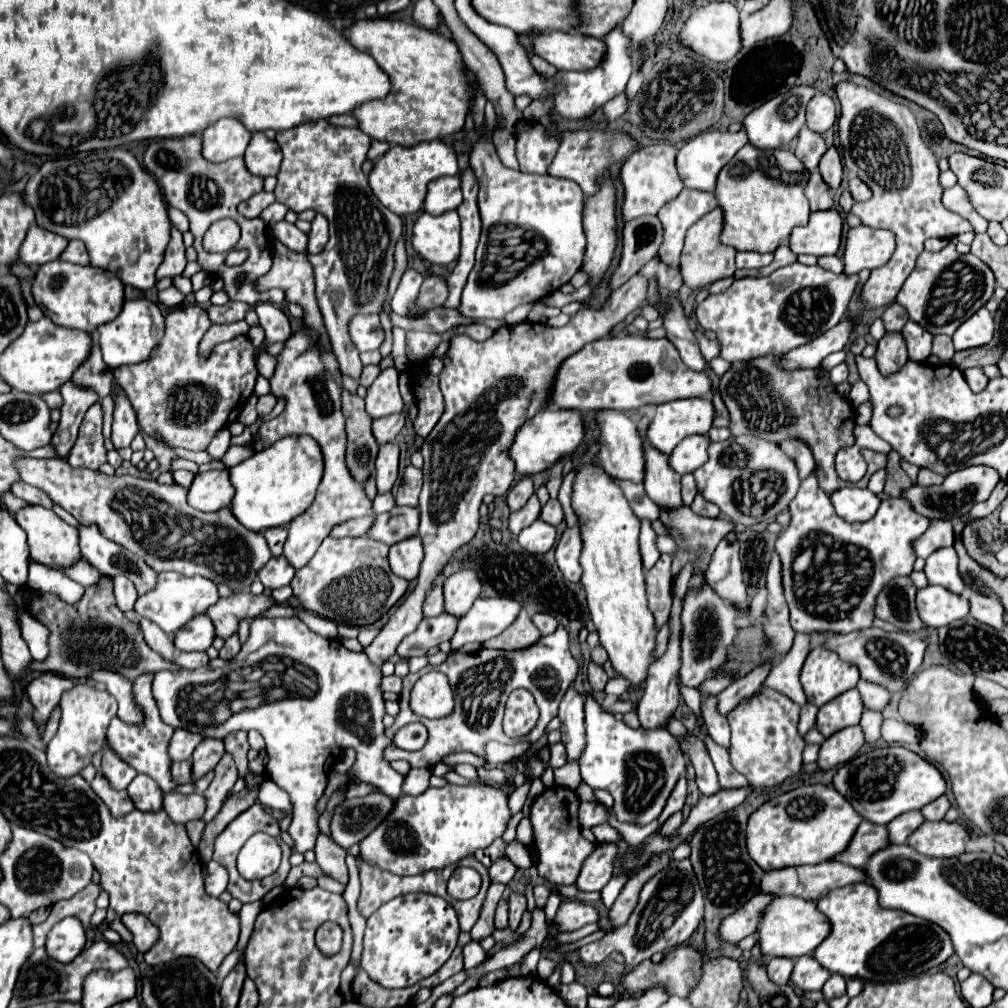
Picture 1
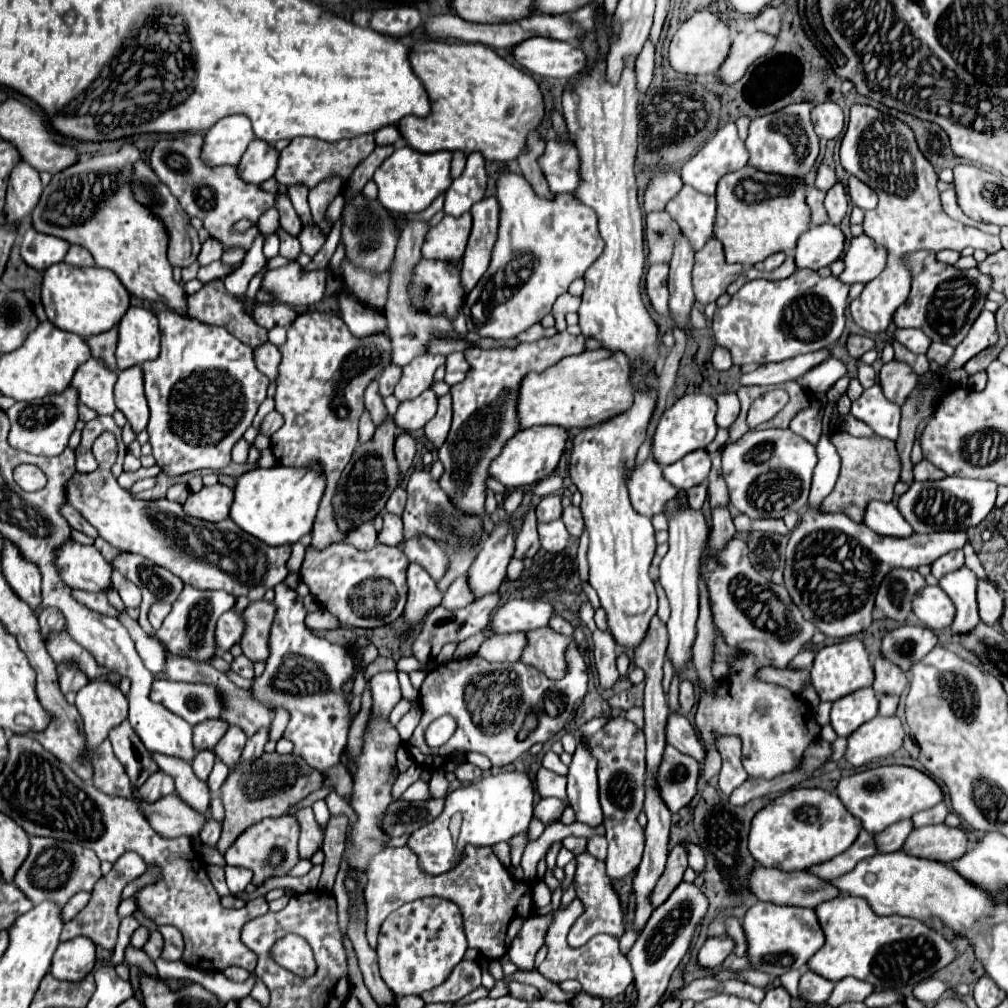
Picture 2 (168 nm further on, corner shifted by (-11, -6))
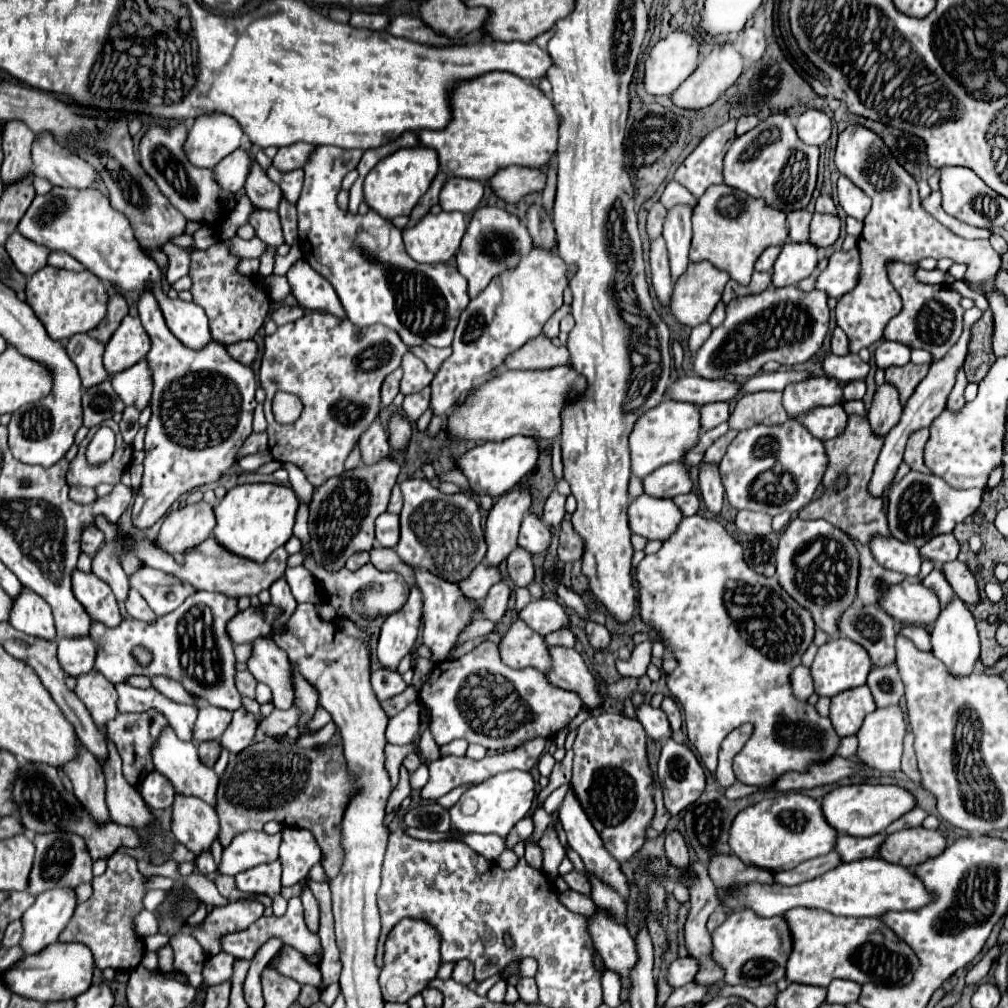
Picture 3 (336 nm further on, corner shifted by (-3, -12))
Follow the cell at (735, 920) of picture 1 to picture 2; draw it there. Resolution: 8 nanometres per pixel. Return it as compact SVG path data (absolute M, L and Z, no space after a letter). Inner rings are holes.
M727 935L707 939L705 945L697 953L697 965L705 967L705 969L717 967L731 951L733 951L733 941Z

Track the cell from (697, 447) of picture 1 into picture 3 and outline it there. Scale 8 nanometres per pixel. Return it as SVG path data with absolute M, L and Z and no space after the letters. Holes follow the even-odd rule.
M681 461L663 465L643 479L643 489L651 497L675 497L681 493L689 493L691 485L693 483L689 469Z

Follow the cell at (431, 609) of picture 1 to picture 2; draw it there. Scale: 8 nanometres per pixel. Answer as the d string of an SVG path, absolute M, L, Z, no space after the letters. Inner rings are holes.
M465 573L465 575L457 577L457 579L451 583L451 587L445 591L441 605L443 605L445 609L459 609L459 607L469 605L471 601L475 601L475 595L473 595L473 591L471 591L471 587L469 587L467 573Z

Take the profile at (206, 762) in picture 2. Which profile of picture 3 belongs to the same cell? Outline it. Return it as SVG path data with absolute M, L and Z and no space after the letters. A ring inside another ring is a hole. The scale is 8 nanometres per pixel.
M205 741L205 743L199 745L199 759L201 759L201 763L207 765L207 767L213 767L213 765L215 765L219 753L221 753L219 741Z

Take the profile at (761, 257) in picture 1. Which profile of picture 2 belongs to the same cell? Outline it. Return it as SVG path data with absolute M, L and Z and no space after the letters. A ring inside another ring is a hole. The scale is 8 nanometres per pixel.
M779 251L779 253L775 253L775 255L771 255L771 257L767 257L765 261L761 261L761 263L757 263L755 267L757 269L763 269L763 271L771 271L771 269L775 269L775 267L779 267L783 261L785 261L785 253L783 251Z

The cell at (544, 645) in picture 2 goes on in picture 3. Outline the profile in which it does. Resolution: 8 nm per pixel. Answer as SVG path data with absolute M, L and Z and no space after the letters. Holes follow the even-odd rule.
M549 647L551 653L551 669L545 673L551 685L559 685L563 689L575 691L581 695L581 701L587 709L595 709L601 705L599 689L595 689L597 681L589 673L583 657L575 649L567 647Z

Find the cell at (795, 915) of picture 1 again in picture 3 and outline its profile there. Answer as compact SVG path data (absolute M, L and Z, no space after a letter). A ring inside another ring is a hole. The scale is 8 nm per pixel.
M751 909L733 911L723 925L713 931L713 959L725 969L727 985L775 985L785 979L787 961L793 951L793 937L785 917L759 917Z

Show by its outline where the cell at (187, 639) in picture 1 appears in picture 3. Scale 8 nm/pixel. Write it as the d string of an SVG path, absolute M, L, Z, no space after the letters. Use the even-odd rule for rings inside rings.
M271 605L261 607L257 611L253 607L249 607L249 609L237 613L227 623L227 635L231 637L231 643L235 643L235 645L251 643L257 637L271 633L271 625L275 623L277 615L279 615L279 611Z

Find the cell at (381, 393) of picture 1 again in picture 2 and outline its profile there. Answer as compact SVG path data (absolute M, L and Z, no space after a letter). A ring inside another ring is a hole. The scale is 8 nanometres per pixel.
M421 355L403 367L403 377L395 387L395 397L399 401L415 399L433 383L433 373L445 363L445 355Z

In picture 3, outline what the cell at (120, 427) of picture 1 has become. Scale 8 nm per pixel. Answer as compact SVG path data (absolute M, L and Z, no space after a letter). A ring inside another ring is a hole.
M139 361L139 365L133 365L131 369L127 369L123 373L115 373L111 377L111 385L113 385L115 393L119 393L119 397L125 405L133 405L139 411L143 411L149 405L151 371L145 361Z

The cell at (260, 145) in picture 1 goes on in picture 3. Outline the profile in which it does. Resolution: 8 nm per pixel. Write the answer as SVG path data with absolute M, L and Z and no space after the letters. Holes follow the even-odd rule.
M237 149L235 153L227 155L215 167L215 179L219 187L231 193L237 193L239 189L243 189L247 173L251 171L251 161L253 161L253 155L251 151L245 151L245 149Z

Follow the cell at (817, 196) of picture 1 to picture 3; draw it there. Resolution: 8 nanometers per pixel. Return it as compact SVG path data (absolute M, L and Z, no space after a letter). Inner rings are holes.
M795 209L795 211L787 213L789 239L791 241L807 241L809 239L809 223L811 223L811 213L807 209Z

